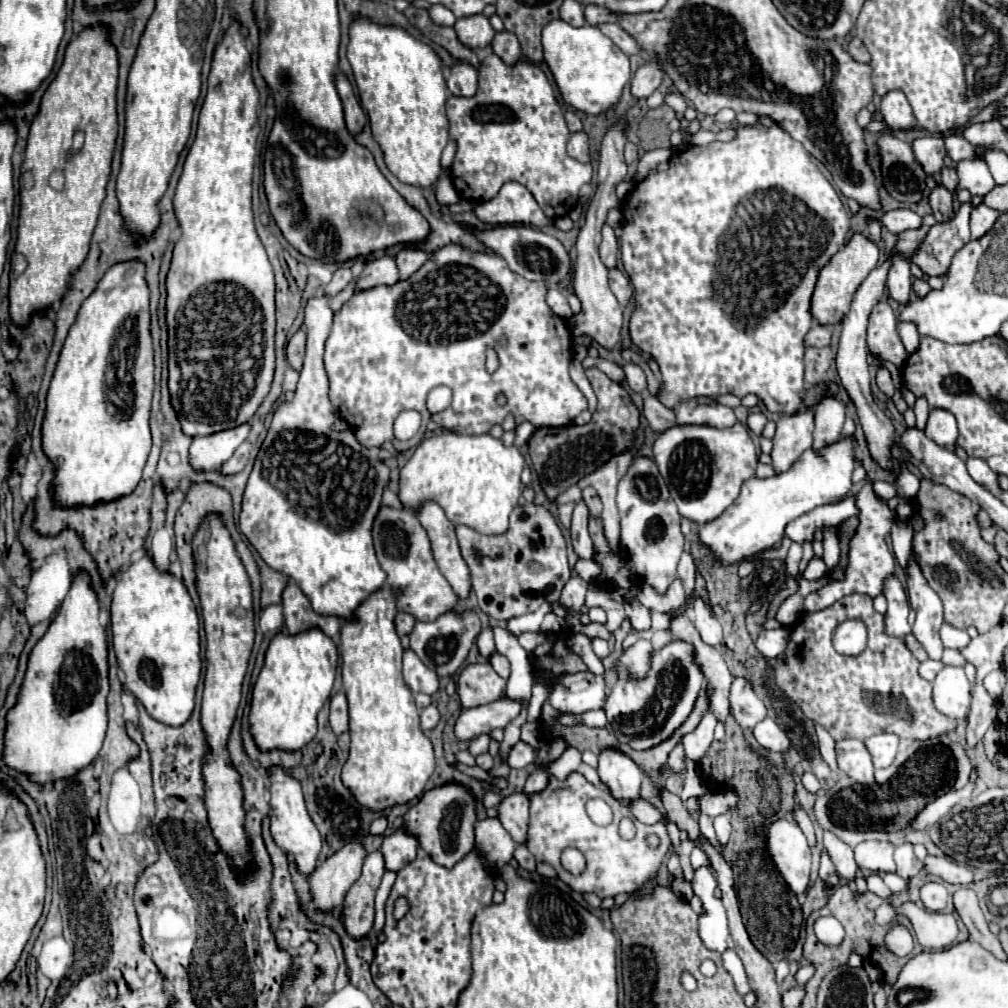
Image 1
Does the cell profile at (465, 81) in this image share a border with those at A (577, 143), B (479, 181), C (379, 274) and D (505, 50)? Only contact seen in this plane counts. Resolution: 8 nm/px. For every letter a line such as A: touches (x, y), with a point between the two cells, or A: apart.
A: apart
B: touches (476, 88)
C: apart
D: apart

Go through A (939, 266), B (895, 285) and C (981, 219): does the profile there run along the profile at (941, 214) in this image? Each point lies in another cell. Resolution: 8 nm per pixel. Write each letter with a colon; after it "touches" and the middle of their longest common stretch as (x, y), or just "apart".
A: touches (948, 218)
B: apart
C: apart

